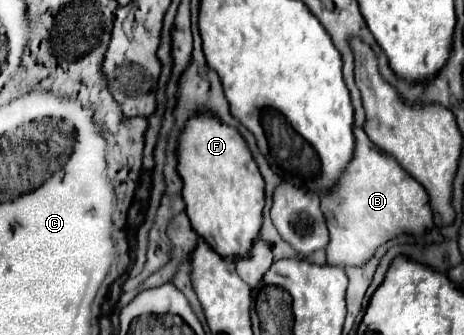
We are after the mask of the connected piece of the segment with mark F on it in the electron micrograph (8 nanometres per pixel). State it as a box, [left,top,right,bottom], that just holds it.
[177,111,265,259]

